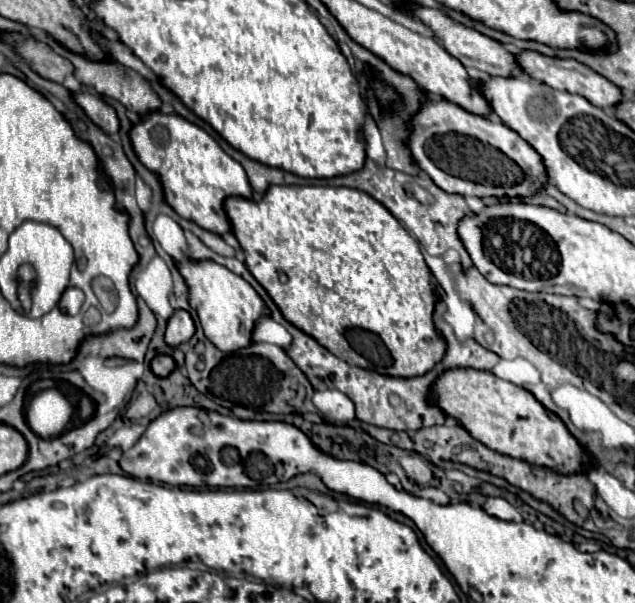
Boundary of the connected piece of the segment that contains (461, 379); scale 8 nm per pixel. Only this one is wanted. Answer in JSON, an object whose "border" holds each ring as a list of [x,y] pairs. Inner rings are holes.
{"border":[[[476,369],[446,371],[434,383],[432,399],[448,417],[460,421],[474,439],[502,455],[524,459],[530,465],[548,467],[556,473],[584,473],[584,469],[590,469],[586,465],[588,451],[566,429],[562,419],[538,403],[530,391],[494,373]]]}

